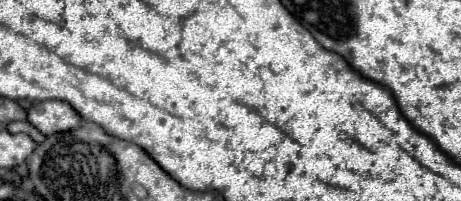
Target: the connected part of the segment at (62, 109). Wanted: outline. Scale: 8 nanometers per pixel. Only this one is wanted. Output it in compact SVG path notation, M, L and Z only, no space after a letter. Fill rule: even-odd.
M62 100L28 104L26 120L44 136L50 136L52 132L66 132L68 128L76 128L80 124L80 116L76 116L76 112L72 112L72 106L64 104Z

